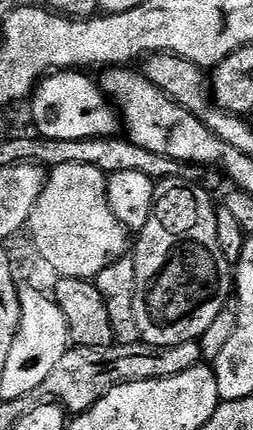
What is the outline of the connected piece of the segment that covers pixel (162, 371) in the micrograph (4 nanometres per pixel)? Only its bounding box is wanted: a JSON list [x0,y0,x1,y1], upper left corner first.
[43,341,201,414]

